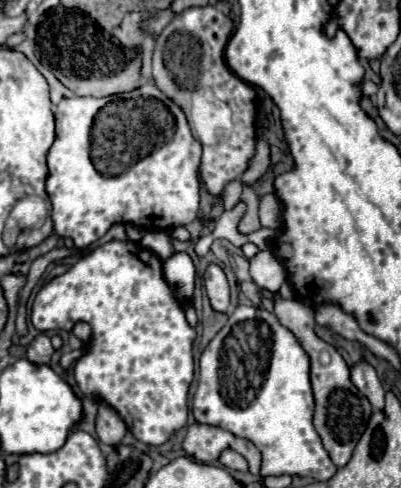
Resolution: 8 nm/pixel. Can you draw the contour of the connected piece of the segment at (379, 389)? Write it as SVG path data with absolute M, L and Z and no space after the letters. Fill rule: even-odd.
M361 360L361 362L353 364L349 370L351 370L351 380L359 388L359 392L367 396L367 400L371 402L371 406L375 410L383 410L385 392L383 392L383 386L381 386L379 378L377 378L375 368L369 362Z

